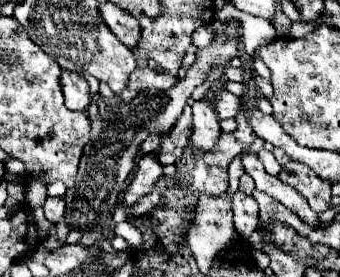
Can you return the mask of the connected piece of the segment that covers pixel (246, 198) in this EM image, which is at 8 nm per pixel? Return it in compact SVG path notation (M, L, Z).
M237 191L233 195L233 219L235 219L235 229L239 235L249 235L251 231L257 229L259 225L259 209L257 209L257 201L251 195L245 195L241 191Z

